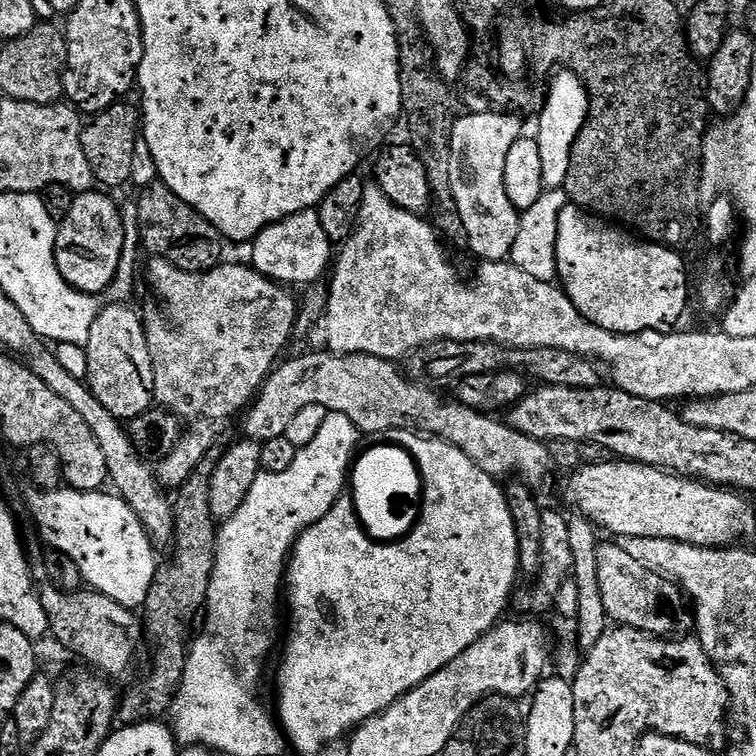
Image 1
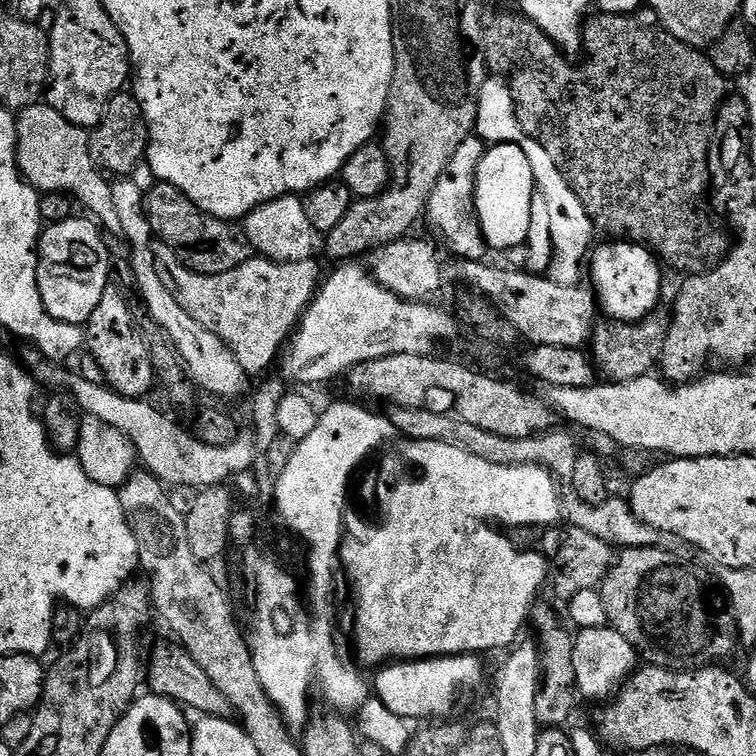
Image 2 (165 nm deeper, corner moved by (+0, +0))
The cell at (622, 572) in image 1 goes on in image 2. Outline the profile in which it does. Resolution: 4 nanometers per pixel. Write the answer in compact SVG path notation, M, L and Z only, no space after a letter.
M625 548L615 559L612 567L609 568L608 574L604 577L604 581L599 589L602 594L603 601L606 607L606 614L609 622L609 627L620 633L622 638L626 638L635 649L639 659L647 662L653 668L673 668L675 672L694 672L701 668L707 668L715 665L723 656L728 656L732 652L732 643L735 645L738 640L736 630L736 619L732 617L730 611L730 601L727 595L721 594L719 591L708 592L704 596L704 580L692 568L687 568L684 564L679 564L677 553L668 552L662 548Z

